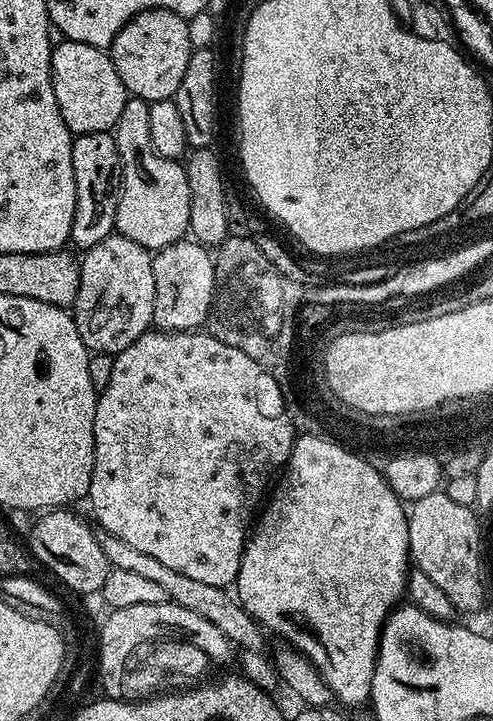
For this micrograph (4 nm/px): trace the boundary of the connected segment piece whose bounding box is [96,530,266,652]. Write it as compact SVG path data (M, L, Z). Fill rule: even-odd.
M100 530L96 532L98 542L102 546L102 554L106 554L109 565L118 570L130 570L134 574L153 580L158 586L166 589L169 601L178 606L186 607L194 611L200 618L206 618L214 626L222 630L222 634L232 642L237 649L261 651L265 646L265 629L254 617L240 605L239 600L228 588L219 588L210 586L206 582L197 582L195 578L189 578L186 574L178 574L178 570L170 570L158 558L145 554L144 551L136 549L135 546L129 546L127 542L122 542L122 538L114 538L114 534Z

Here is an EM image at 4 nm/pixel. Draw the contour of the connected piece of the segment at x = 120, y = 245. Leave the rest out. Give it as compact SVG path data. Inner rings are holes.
M113 234L102 238L98 246L87 249L80 260L80 281L74 305L74 319L78 326L78 334L82 334L82 342L89 353L104 352L115 357L117 352L126 350L130 342L134 342L143 332L153 327L154 314L154 266L153 253L147 248L138 246L138 242L130 242L130 238Z

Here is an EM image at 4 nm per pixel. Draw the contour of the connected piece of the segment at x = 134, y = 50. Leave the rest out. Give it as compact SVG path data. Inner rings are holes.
M151 8L140 12L114 38L110 49L110 55L114 62L114 70L118 70L118 78L128 87L129 93L137 100L170 100L173 99L182 82L182 74L186 74L186 62L190 62L194 51L190 42L189 21L183 16L174 14L170 10Z

